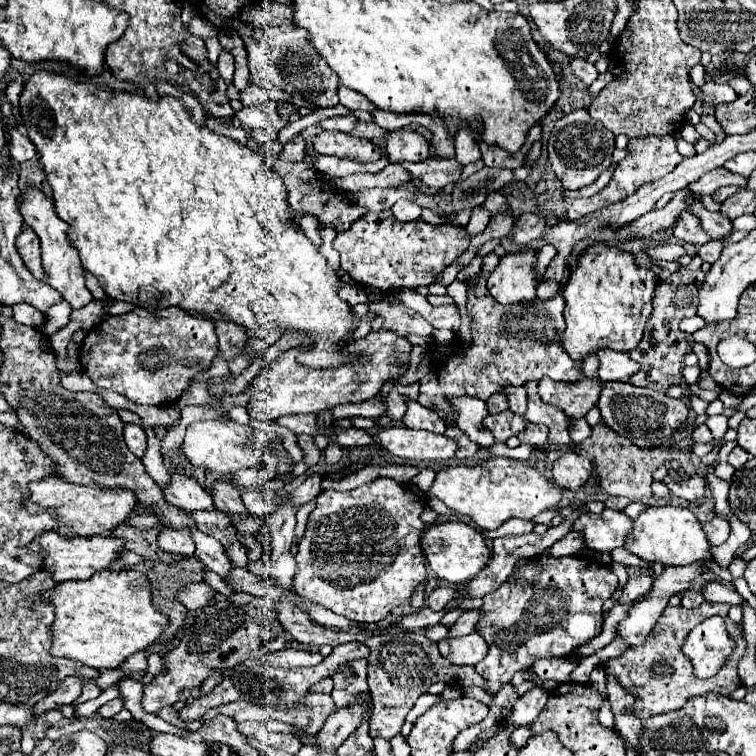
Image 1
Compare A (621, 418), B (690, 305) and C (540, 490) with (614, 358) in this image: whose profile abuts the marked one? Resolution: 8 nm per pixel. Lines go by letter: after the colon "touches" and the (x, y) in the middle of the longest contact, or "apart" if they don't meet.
A: touches (615, 380)
B: touches (634, 360)
C: apart

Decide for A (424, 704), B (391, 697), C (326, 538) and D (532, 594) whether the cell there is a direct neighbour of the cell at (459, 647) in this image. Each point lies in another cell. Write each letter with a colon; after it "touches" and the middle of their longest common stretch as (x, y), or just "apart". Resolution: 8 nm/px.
A: apart
B: touches (449, 660)
C: apart
D: touches (487, 645)

